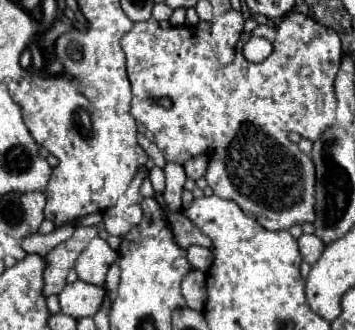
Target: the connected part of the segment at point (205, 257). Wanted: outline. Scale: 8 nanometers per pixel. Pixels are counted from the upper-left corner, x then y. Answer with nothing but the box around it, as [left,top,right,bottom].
[187,246,211,272]

